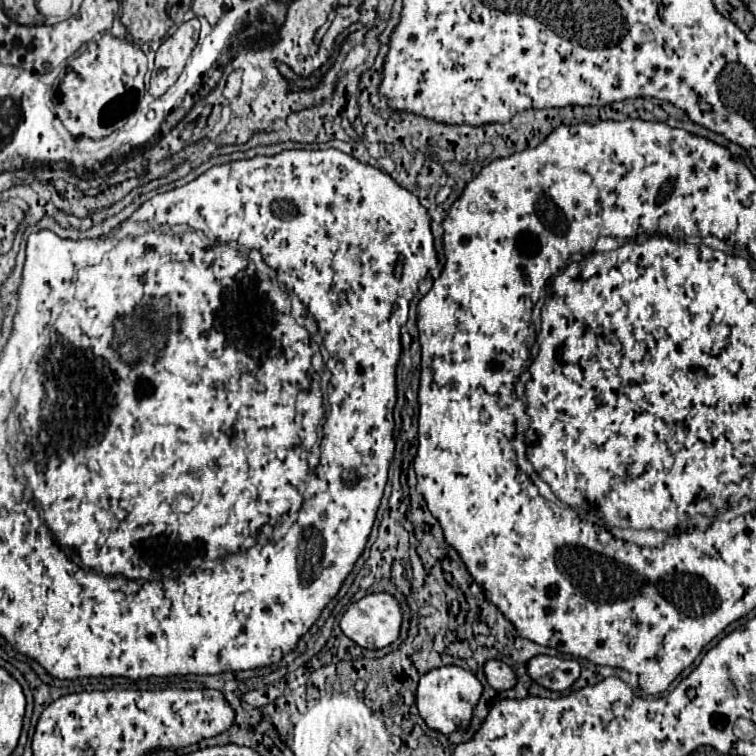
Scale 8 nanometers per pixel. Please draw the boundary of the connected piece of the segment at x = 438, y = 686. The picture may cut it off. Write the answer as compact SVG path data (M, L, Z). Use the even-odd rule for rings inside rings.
M441 666L433 668L427 674L419 678L419 686L415 692L415 704L425 720L425 724L433 730L439 730L443 734L451 734L459 728L467 728L473 708L479 702L483 692L481 682L475 678L473 672L467 672L459 666Z

